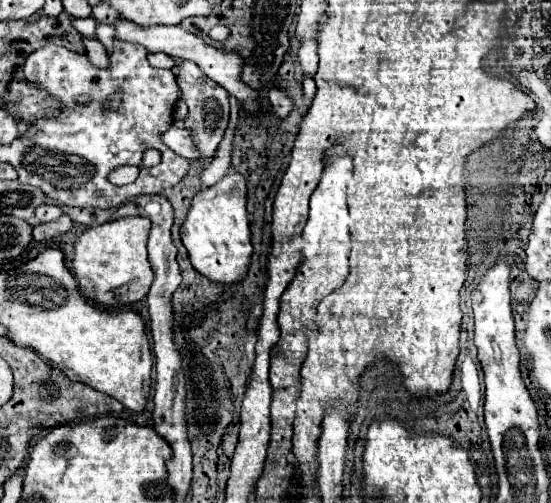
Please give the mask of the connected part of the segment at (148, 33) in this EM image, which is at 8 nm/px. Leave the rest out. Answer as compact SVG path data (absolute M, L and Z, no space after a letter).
M118 19L114 21L114 39L116 41L122 41L122 43L136 43L136 45L142 45L148 53L166 53L168 57L172 57L174 61L194 61L204 75L208 75L212 81L216 81L218 85L222 85L230 95L234 95L248 111L256 111L258 109L258 93L250 91L250 87L244 87L240 83L240 57L232 51L224 51L222 47L212 47L212 45L206 45L200 37L184 31L180 25L168 25L168 27L140 27L136 23L128 23L124 19Z

